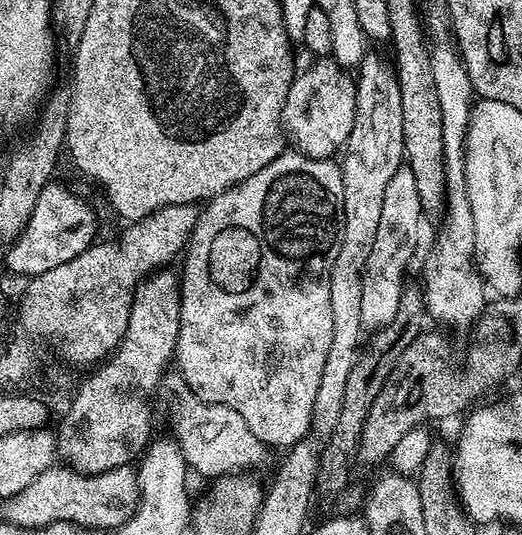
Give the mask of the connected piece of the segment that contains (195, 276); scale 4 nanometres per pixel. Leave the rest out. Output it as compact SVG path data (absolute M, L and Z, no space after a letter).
M300 151L282 152L281 156L276 157L271 163L267 163L259 171L255 171L253 175L243 179L237 185L232 185L227 191L218 193L216 197L212 198L200 210L197 226L193 229L193 235L189 238L187 252L184 254L183 262L185 266L179 269L179 276L181 279L181 310L179 311L179 335L177 336L177 352L175 354L175 365L181 368L181 377L189 384L190 394L200 401L205 401L207 404L225 404L227 407L234 408L235 411L243 419L243 423L247 423L247 427L251 427L253 435L261 440L261 444L266 447L272 445L285 445L284 447L292 447L299 444L304 437L308 437L313 427L313 408L315 407L315 395L319 392L319 379L323 379L323 363L327 363L327 351L331 351L331 339L333 338L333 320L331 319L331 279L327 271L319 271L321 275L321 287L325 289L315 289L315 291L305 291L305 287L295 287L295 281L289 281L289 285L285 285L285 255L289 255L293 259L293 267L295 267L295 259L301 257L308 261L324 262L336 250L337 246L341 244L341 228L345 226L345 212L343 211L343 179L341 178L341 167L336 160L333 159L318 159L316 157L306 157Z

